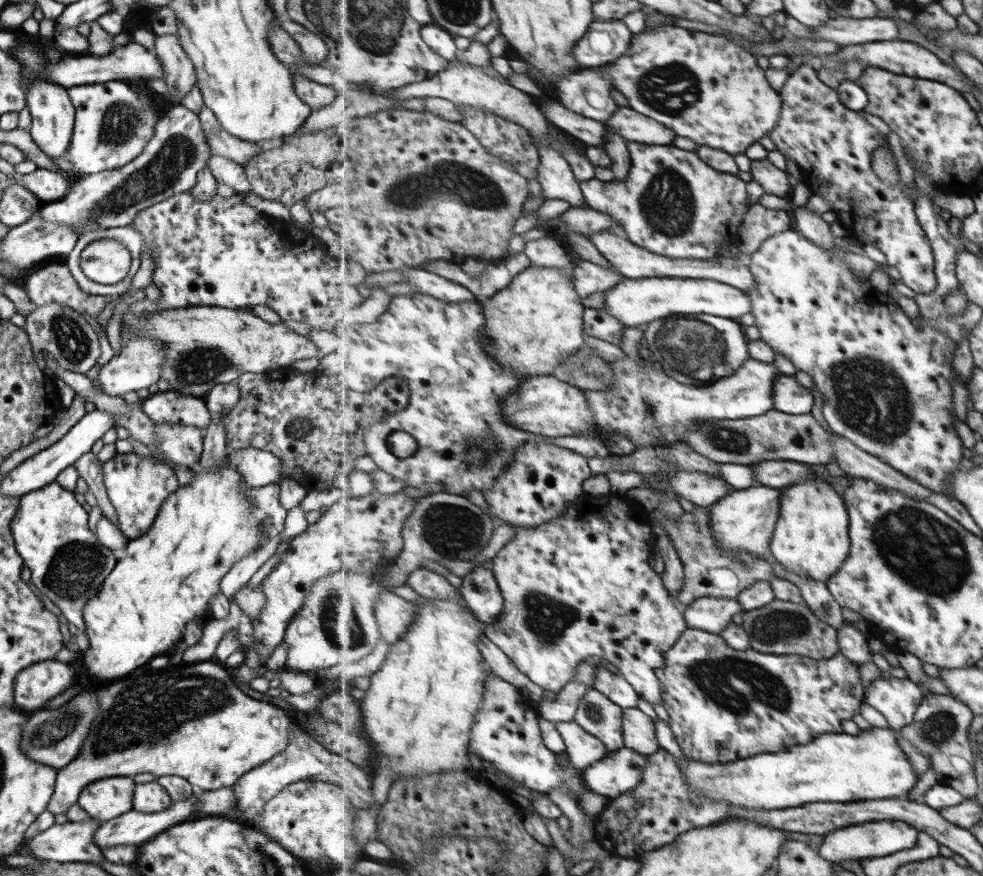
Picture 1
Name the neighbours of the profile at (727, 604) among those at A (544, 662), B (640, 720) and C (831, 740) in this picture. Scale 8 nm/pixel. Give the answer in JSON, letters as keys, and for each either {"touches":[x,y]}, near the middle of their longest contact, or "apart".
{"A":{"touches":[685,617]},"B":"apart","C":"apart"}

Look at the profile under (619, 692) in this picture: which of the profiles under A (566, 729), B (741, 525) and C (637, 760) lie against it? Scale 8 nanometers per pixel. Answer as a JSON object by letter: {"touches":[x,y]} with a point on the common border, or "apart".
{"A":"apart","B":"apart","C":"apart"}

